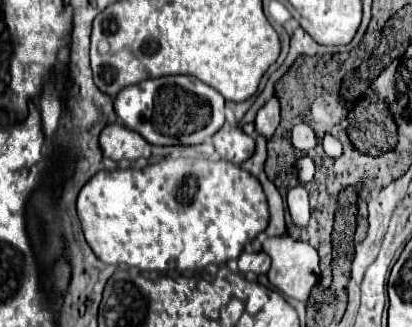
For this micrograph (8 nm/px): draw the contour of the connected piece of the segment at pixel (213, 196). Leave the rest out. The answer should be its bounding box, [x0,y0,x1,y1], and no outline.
[76,159,268,272]

